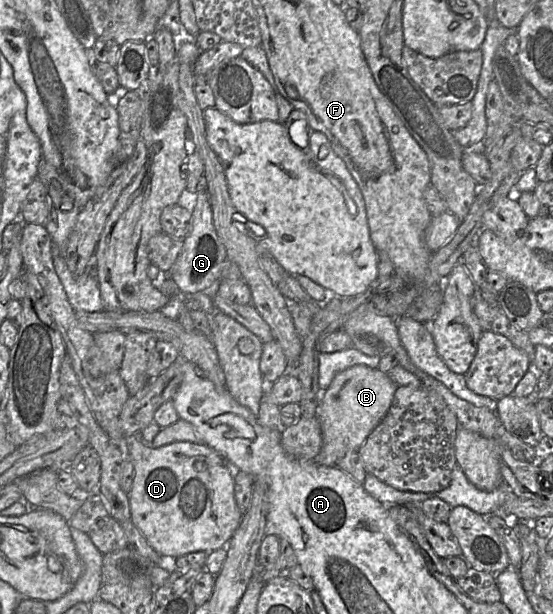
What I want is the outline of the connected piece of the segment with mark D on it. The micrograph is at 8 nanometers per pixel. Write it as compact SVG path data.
M141 433L129 435L125 441L135 470L133 486L128 494L131 521L149 545L160 556L174 558L191 552L208 554L225 548L242 517L234 497L234 471L236 469L218 452L203 443L178 441L153 448L141 440Z

